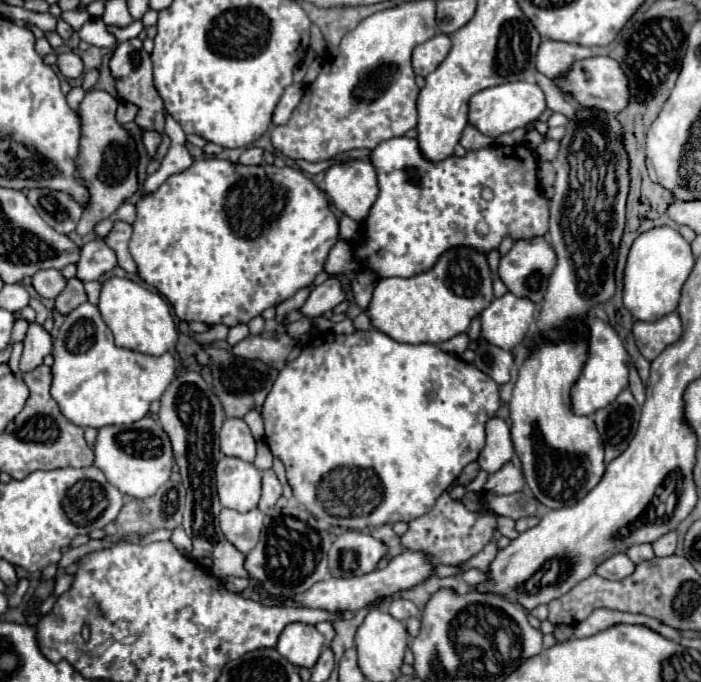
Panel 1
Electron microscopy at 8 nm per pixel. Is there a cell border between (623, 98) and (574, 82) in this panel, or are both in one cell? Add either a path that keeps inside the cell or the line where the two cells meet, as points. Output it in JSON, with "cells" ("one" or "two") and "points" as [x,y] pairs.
{"cells":"one","points":[[577,83]]}

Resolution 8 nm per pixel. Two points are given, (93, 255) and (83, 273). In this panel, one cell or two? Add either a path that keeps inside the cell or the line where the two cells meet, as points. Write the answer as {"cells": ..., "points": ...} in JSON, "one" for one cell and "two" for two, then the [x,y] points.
{"cells":"one","points":[[83,261]]}

